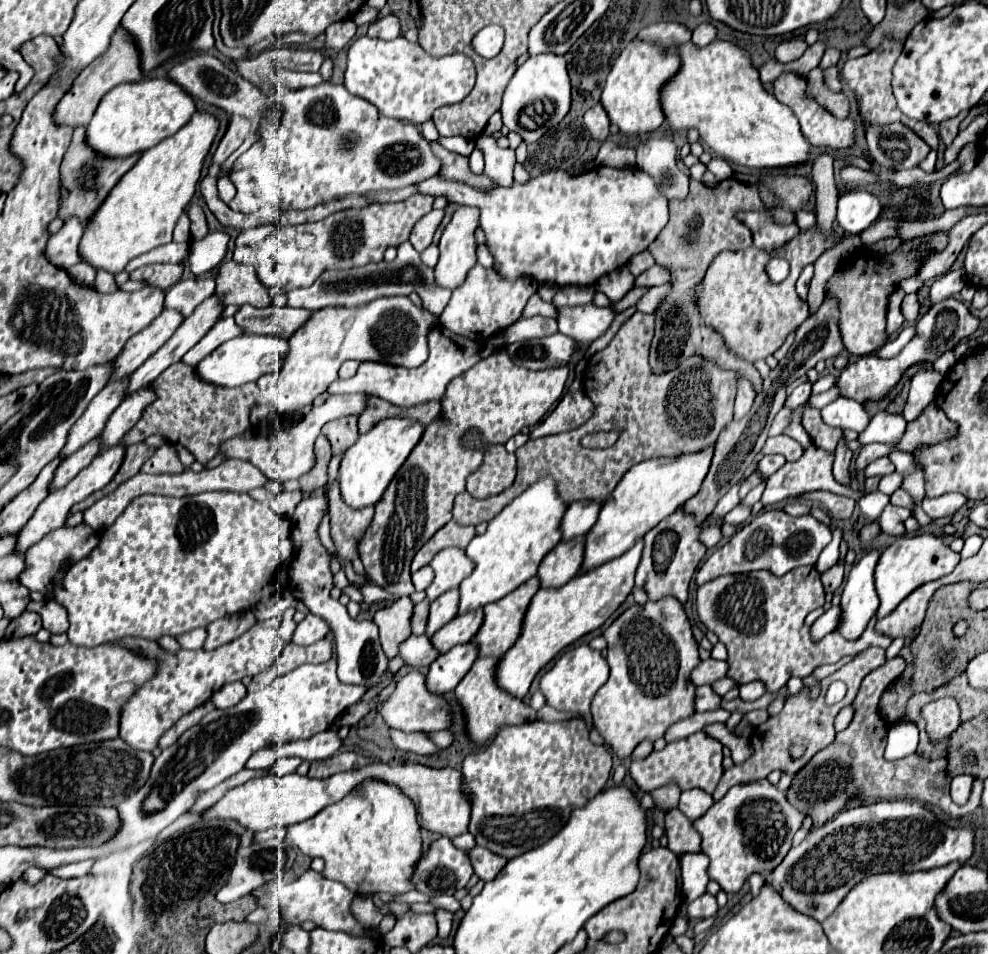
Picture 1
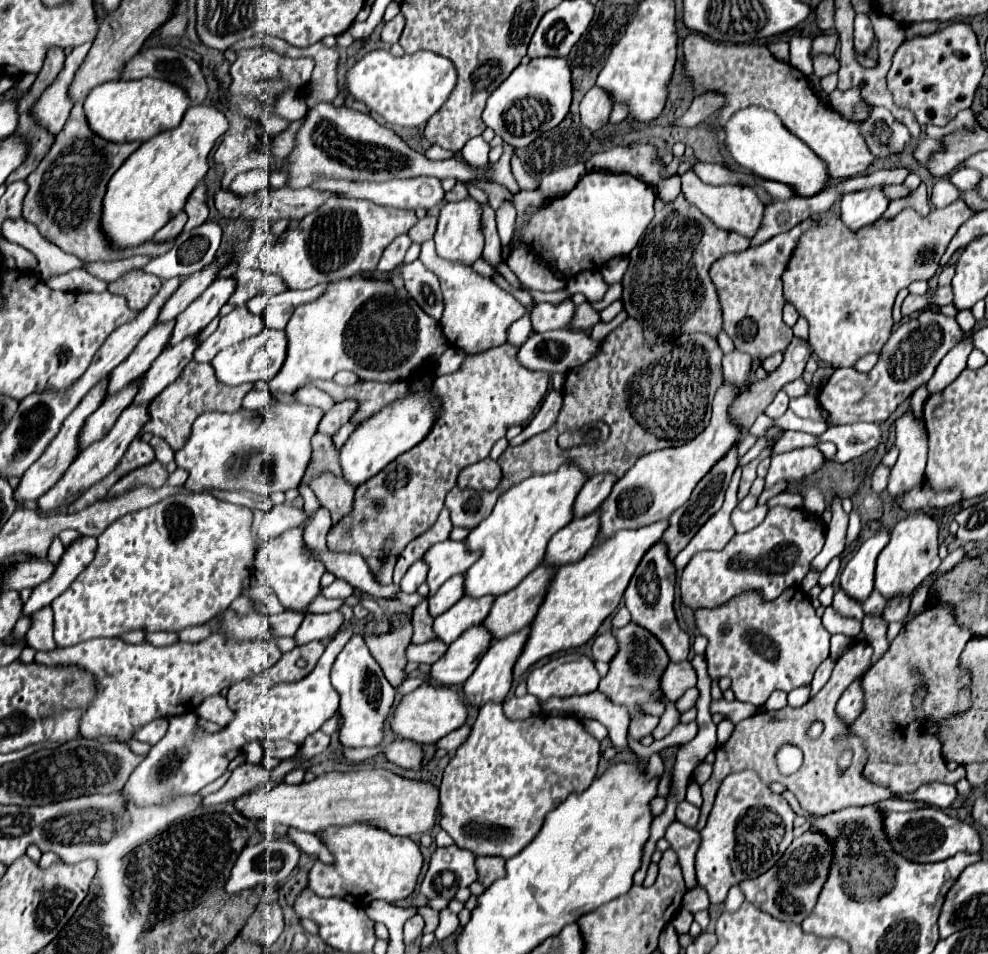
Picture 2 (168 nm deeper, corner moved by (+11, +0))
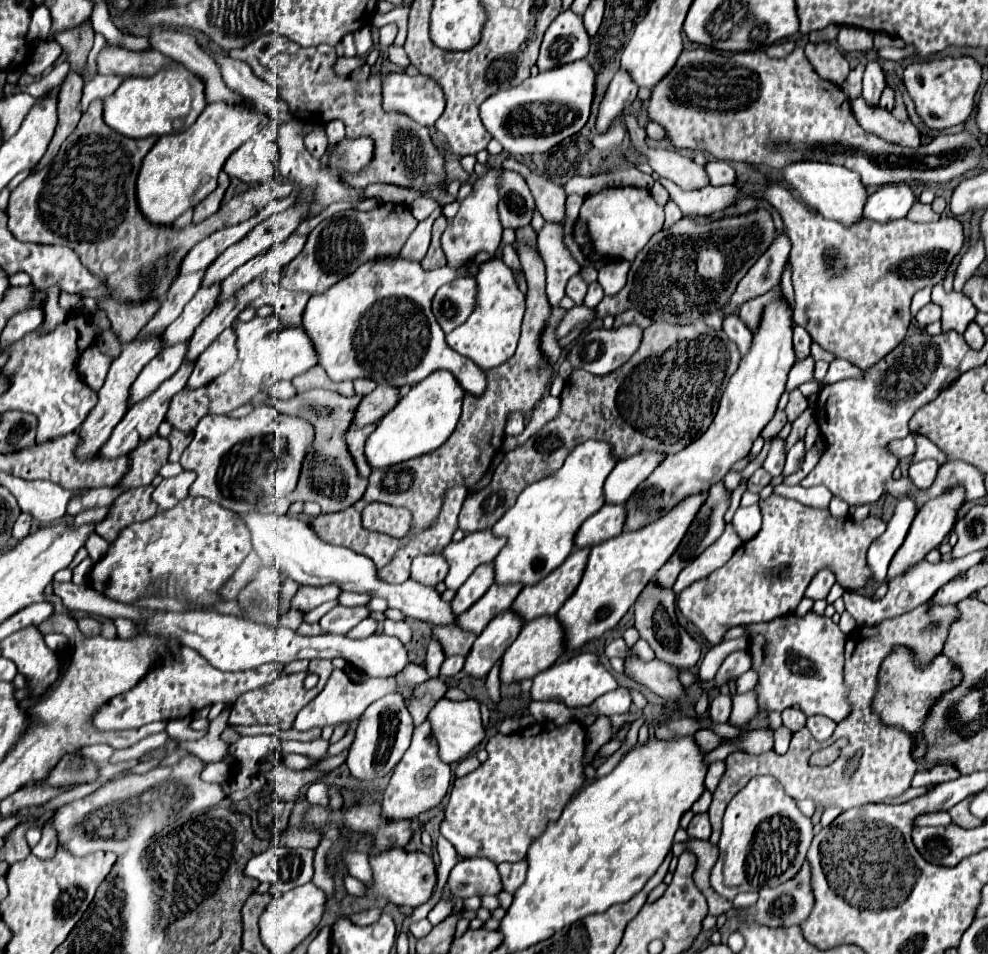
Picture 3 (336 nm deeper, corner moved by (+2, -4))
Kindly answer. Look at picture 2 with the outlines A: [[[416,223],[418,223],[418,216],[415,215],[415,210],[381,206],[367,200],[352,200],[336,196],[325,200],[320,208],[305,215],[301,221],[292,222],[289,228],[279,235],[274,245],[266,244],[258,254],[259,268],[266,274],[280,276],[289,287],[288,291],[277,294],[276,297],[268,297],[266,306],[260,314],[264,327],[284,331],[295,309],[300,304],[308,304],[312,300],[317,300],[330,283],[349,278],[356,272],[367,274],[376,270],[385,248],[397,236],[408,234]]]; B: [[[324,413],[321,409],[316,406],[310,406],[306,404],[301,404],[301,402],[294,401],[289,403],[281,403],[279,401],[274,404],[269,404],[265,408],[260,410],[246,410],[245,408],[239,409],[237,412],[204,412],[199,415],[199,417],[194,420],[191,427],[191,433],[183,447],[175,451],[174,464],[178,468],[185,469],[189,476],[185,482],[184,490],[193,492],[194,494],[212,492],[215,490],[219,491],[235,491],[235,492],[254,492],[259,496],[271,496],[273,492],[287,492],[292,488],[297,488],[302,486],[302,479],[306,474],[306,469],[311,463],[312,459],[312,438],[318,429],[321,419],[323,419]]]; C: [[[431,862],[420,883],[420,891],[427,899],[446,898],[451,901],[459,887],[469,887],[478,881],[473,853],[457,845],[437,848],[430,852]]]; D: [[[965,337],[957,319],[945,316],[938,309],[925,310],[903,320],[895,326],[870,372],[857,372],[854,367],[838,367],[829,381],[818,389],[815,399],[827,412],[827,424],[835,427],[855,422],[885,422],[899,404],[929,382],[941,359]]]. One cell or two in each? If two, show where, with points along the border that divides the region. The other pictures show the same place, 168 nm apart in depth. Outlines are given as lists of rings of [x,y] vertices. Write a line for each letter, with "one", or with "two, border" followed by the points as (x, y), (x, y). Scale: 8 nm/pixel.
A: two, border (328, 284), (318, 283), (306, 289), (289, 289)
B: one
C: one
D: one

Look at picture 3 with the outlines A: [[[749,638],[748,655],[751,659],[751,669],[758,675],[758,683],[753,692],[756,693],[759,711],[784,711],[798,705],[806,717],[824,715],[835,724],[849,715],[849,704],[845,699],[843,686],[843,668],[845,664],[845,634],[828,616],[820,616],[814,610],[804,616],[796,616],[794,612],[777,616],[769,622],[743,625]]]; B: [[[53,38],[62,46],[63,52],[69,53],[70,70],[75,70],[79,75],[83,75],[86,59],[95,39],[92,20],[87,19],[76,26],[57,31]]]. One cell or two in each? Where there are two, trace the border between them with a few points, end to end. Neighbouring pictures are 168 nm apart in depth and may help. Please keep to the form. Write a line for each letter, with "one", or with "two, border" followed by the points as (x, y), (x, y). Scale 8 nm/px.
A: one
B: one

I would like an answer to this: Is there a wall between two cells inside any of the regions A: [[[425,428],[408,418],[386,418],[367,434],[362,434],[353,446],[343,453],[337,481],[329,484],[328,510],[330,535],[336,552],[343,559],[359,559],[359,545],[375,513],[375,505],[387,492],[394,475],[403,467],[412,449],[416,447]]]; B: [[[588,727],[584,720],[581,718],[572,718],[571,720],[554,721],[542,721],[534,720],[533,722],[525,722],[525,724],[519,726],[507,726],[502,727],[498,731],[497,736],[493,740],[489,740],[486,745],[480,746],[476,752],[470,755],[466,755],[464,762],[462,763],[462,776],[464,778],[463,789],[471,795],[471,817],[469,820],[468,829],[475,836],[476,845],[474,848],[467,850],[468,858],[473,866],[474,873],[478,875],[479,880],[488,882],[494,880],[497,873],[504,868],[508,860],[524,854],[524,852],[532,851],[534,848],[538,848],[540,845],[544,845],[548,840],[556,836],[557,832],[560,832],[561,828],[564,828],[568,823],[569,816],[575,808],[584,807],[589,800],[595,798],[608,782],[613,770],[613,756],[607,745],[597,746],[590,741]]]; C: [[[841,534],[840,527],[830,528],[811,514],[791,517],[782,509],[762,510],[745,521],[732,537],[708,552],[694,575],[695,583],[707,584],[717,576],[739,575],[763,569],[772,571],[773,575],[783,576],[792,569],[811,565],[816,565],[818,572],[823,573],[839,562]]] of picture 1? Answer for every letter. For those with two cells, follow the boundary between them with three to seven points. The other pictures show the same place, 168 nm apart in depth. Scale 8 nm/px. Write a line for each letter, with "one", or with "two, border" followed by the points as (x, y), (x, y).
A: two, border (337, 480), (340, 497), (347, 505), (354, 509), (368, 505), (374, 507)
B: two, border (477, 846), (487, 847), (508, 859)
C: two, border (834, 528), (831, 540), (821, 550), (815, 564)

